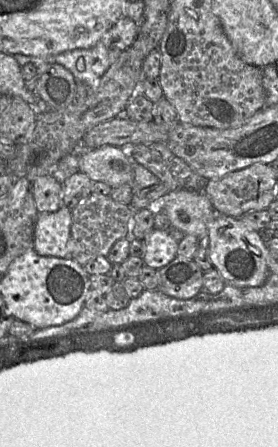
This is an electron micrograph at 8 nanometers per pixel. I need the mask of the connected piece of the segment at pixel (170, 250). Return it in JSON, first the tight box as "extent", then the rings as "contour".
{"extent":[144,229,178,270],"contour":[[[153,229],[145,238],[144,265],[159,270],[170,263],[178,251],[177,242],[167,231]]]}

